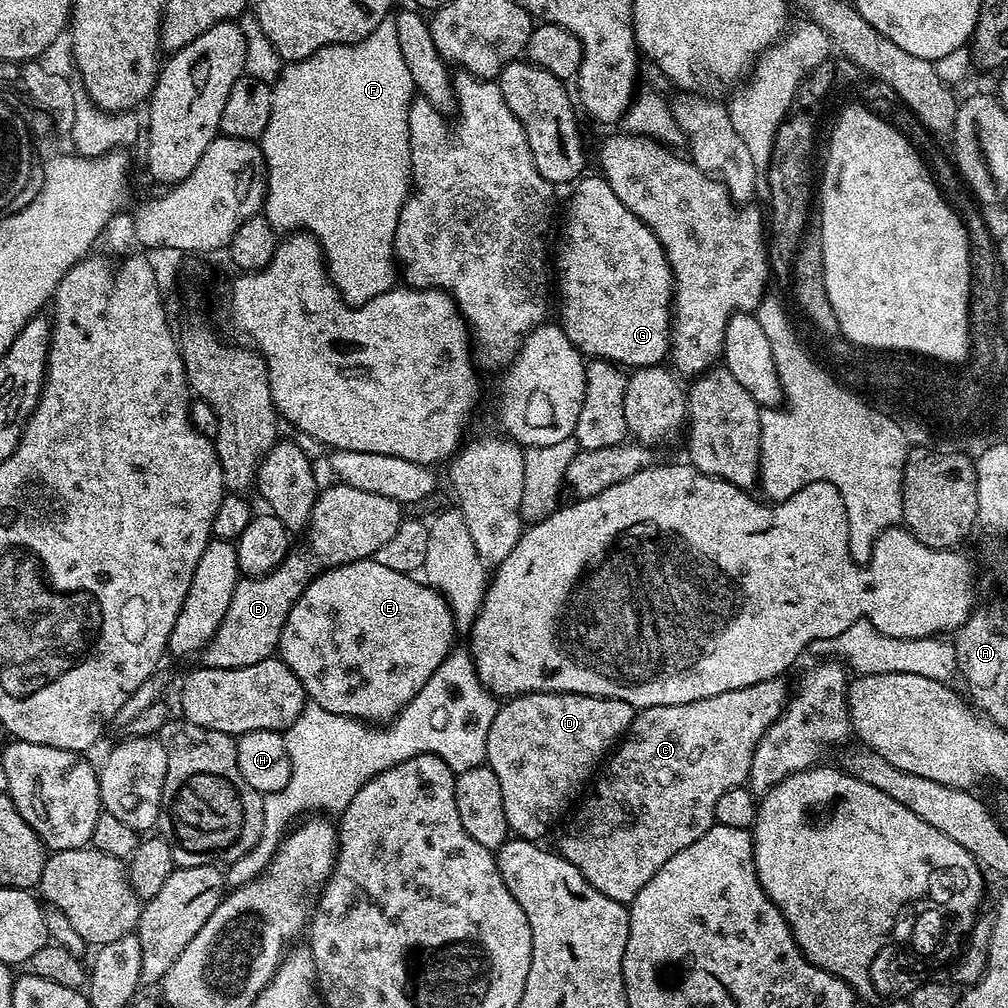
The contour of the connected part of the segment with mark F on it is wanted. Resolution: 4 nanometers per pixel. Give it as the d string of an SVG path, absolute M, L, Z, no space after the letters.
M389 18L384 20L366 38L362 38L358 42L354 42L353 44L331 44L322 50L318 50L314 54L310 54L306 58L285 63L280 72L280 76L277 77L275 83L271 85L271 89L272 101L270 102L270 122L266 122L266 130L261 134L258 141L260 152L264 155L264 171L266 173L266 187L264 189L264 206L262 214L272 223L272 227L276 229L277 233L291 234L301 230L311 232L312 237L316 239L319 251L322 253L322 264L328 273L328 279L331 280L332 285L340 292L340 297L342 297L344 303L347 304L348 307L361 308L363 304L369 304L371 300L378 298L378 294L389 292L397 281L398 261L394 255L396 250L394 234L396 233L396 227L398 226L400 211L402 210L404 203L408 201L408 193L412 187L412 159L410 158L410 150L412 147L410 146L410 130L408 129L408 111L410 110L410 106L414 99L414 89L412 86L412 79L410 78L410 70L406 70L406 61L402 58L402 50L398 50L398 32L396 30L395 19Z

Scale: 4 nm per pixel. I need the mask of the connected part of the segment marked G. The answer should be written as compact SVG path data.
M581 175L571 189L560 245L554 248L554 276L560 279L560 329L585 357L609 360L628 370L660 364L670 352L672 326L674 285L668 259L651 230L618 202L618 194L610 190L603 175L588 175Z

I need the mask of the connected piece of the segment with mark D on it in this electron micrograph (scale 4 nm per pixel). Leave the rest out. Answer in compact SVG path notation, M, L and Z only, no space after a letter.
M521 692L505 704L508 705L505 708L503 705L498 720L500 744L489 742L486 746L486 764L498 777L498 786L502 786L502 806L506 806L509 829L521 840L536 842L541 839L539 836L547 834L548 827L559 818L560 811L571 802L572 795L588 779L593 779L592 771L601 767L610 749L627 732L637 709L630 702L609 696L587 696L577 692Z

